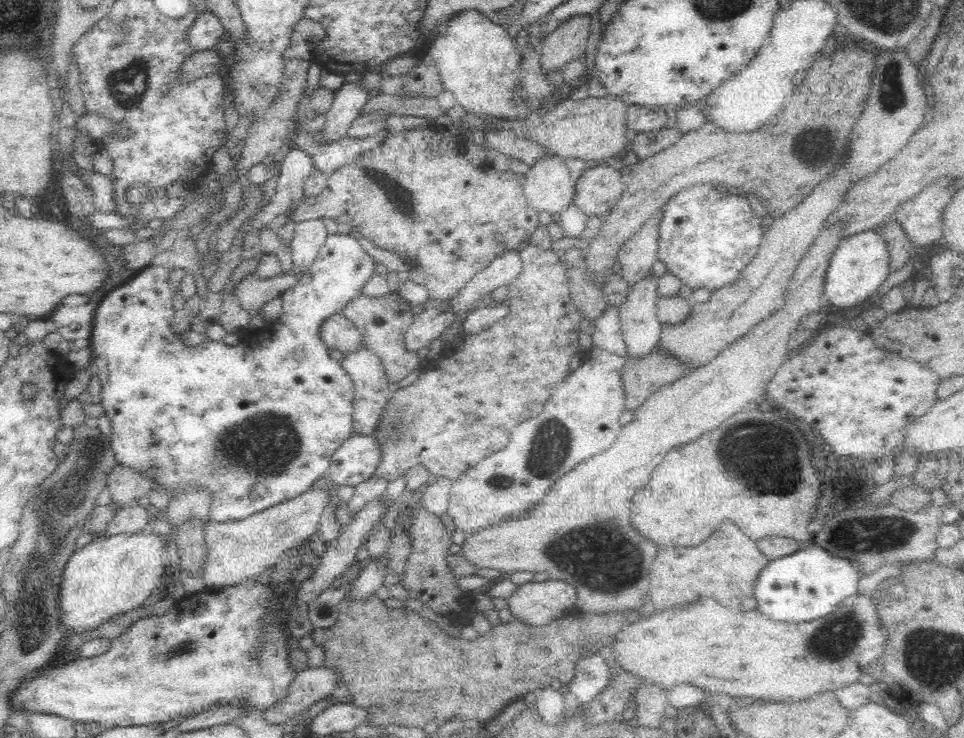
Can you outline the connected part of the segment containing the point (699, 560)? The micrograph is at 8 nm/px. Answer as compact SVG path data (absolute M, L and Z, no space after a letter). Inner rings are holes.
M722 524L712 536L708 536L708 540L704 540L704 544L696 548L662 548L656 554L650 572L648 594L652 596L654 606L668 610L668 606L678 606L688 600L694 602L702 598L714 598L726 608L738 608L742 612L754 610L756 600L752 600L752 588L756 584L760 568L764 568L768 560L776 560L798 551L798 541L790 538L768 536L758 540L756 544L744 534L740 540L738 528L734 524ZM740 558L742 562L738 562Z

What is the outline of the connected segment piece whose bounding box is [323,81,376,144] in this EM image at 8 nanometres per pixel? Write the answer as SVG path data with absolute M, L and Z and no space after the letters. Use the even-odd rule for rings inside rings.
M345 81L340 90L334 92L334 101L325 115L324 139L326 143L338 142L347 136L352 122L361 114L361 108L374 98L376 93L366 91L359 84L350 84Z

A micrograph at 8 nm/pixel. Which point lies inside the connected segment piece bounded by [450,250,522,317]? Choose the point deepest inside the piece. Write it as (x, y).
(502, 270)

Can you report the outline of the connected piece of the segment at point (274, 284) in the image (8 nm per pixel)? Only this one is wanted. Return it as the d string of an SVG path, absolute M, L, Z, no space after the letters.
M283 273L266 280L259 279L254 274L246 275L236 285L236 297L244 310L252 316L262 311L266 302L270 302L285 290L294 286L302 274Z

